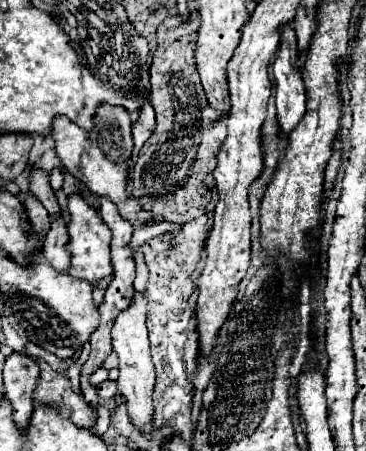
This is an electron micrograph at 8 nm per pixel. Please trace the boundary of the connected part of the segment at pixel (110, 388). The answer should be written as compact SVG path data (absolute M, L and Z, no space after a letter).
M104 381L104 383L100 383L100 385L96 387L96 391L98 391L98 397L100 397L100 399L108 401L108 399L112 399L112 397L116 395L116 383L114 383L114 381Z

